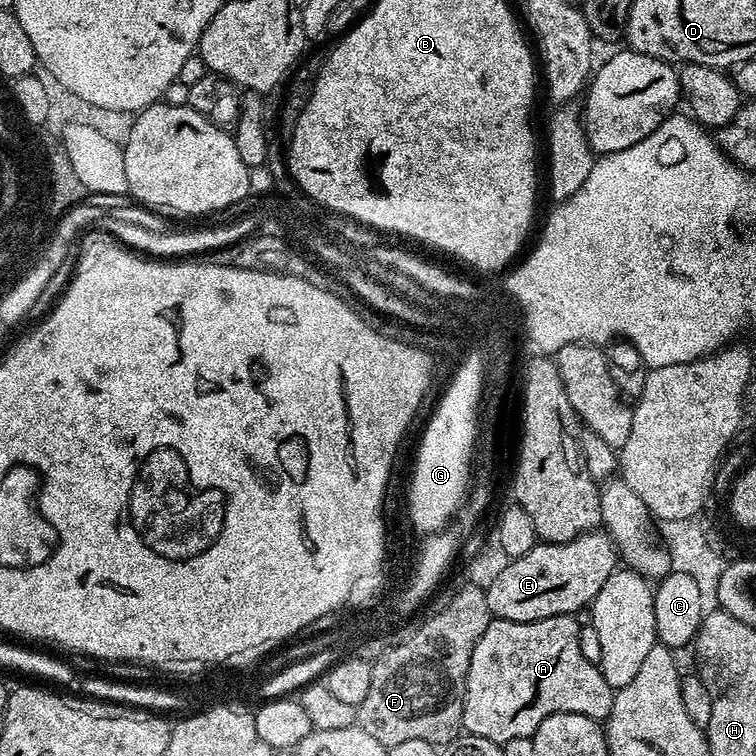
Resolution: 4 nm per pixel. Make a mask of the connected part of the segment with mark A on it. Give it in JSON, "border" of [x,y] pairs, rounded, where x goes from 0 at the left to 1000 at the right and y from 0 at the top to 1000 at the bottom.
{"border":[[[761,813],[717,817],[712,823],[652,819],[651,825],[643,828],[643,839],[638,839],[627,854],[616,897],[611,963],[618,972],[643,976],[664,985],[675,981],[675,976],[704,975],[716,955],[734,942],[775,944],[775,950],[803,954],[810,938],[812,911],[804,906],[792,882],[770,865],[770,825],[762,819]]]}

